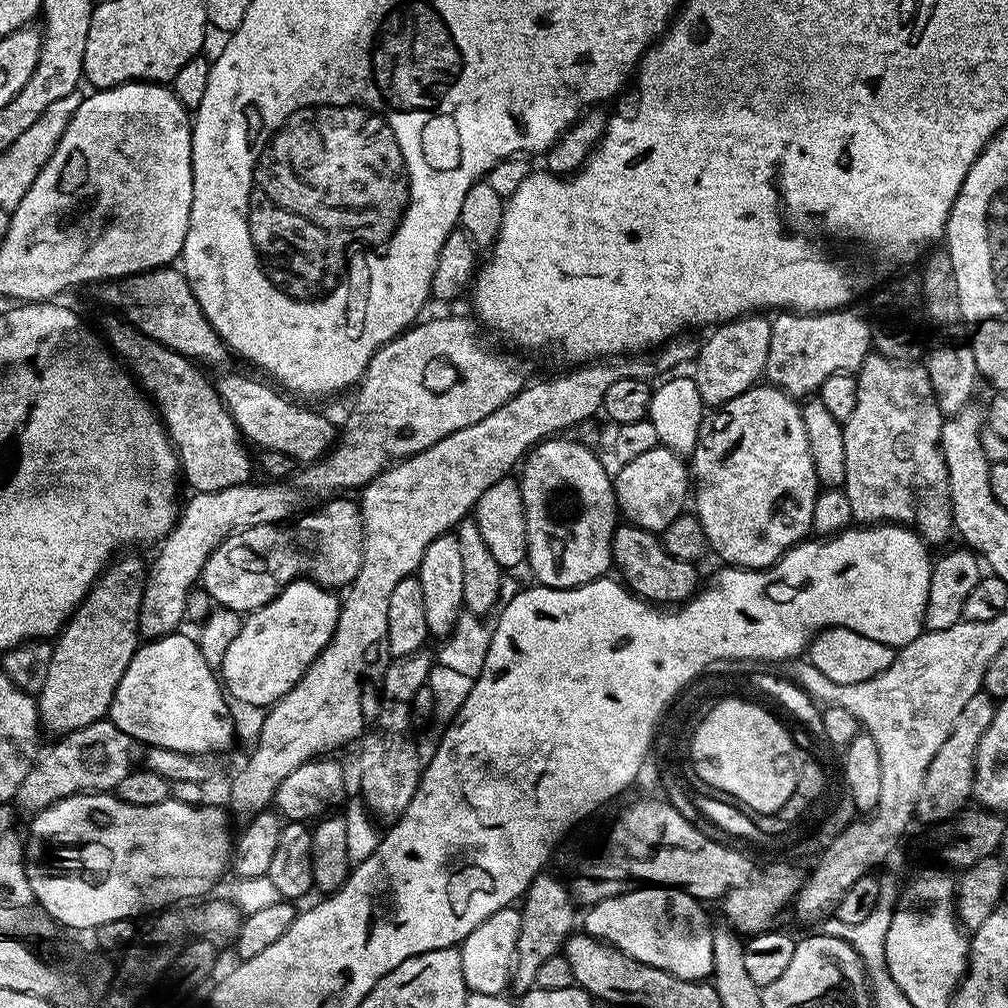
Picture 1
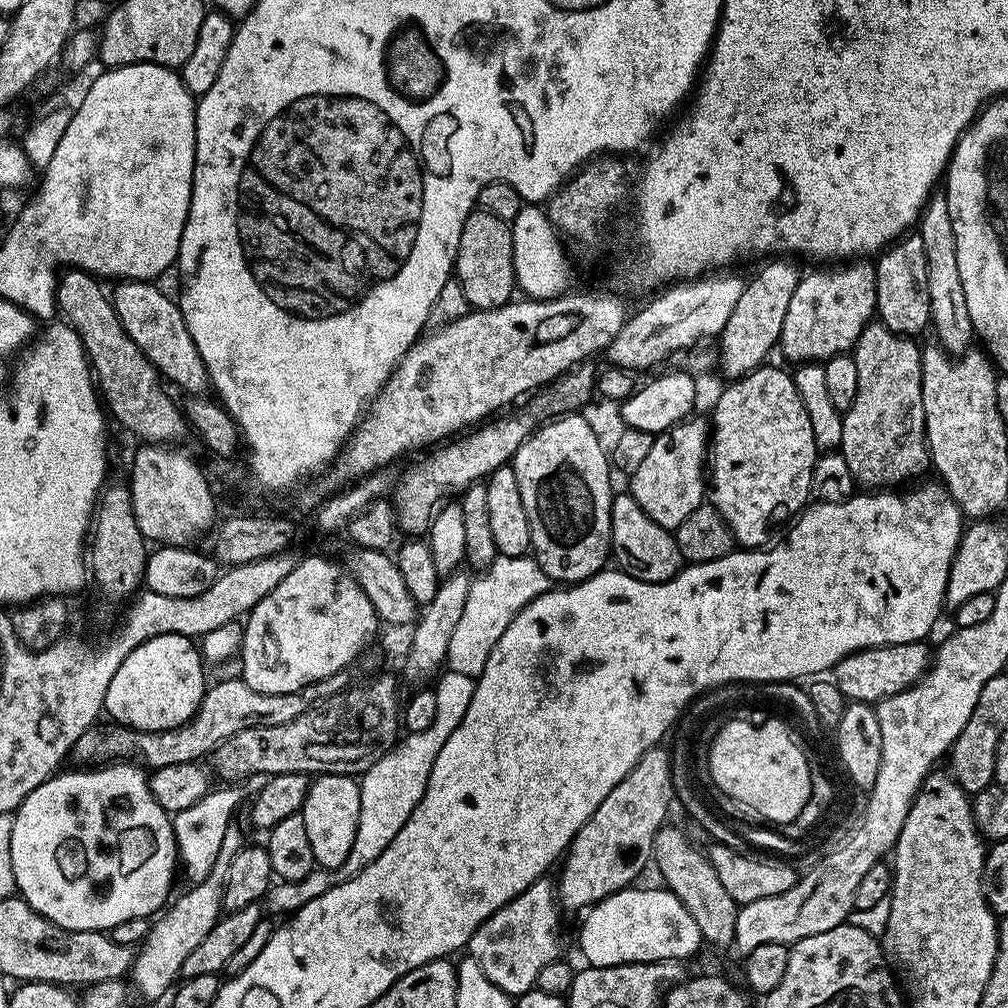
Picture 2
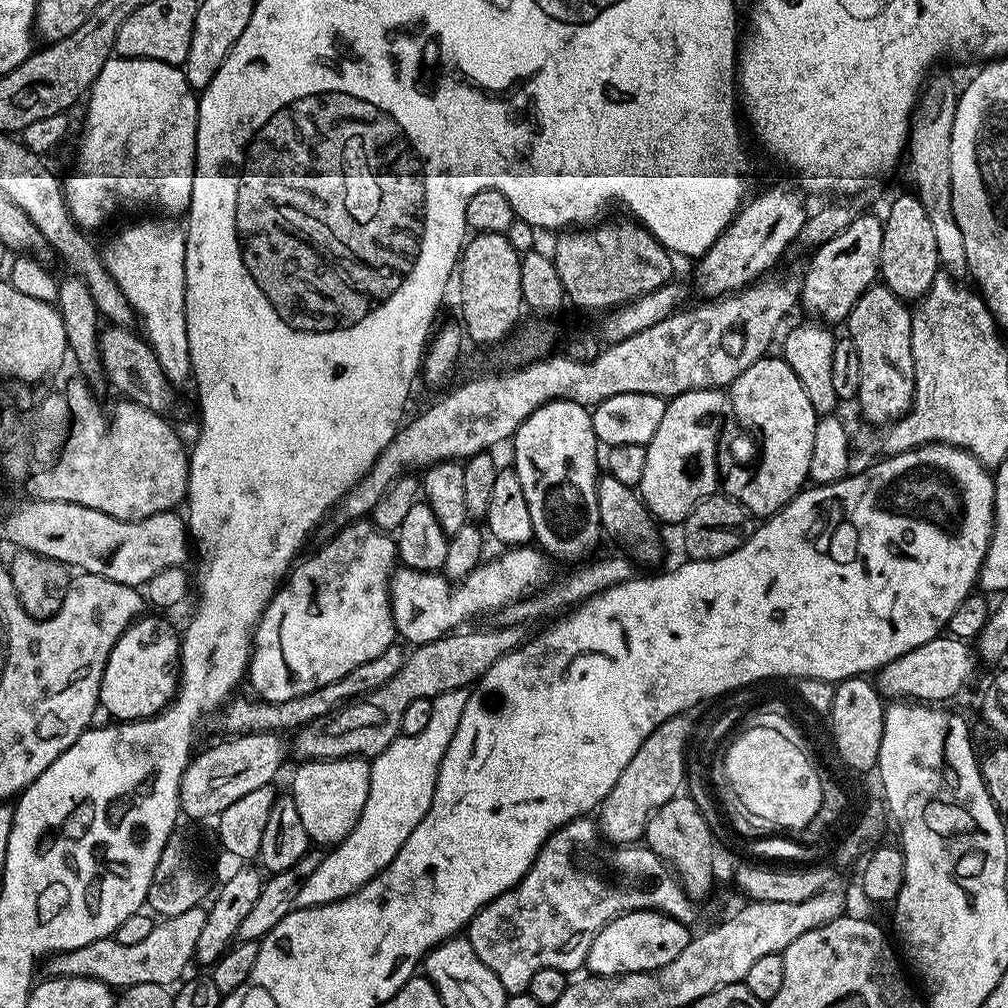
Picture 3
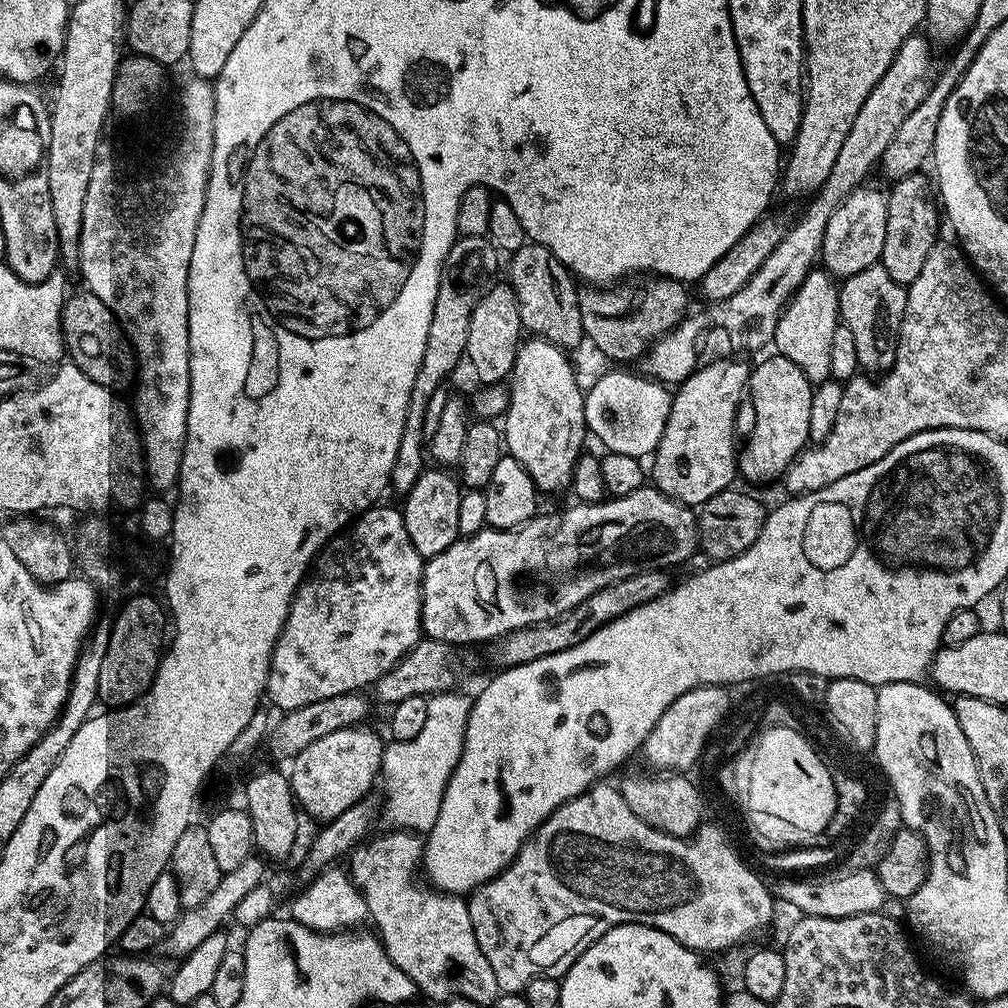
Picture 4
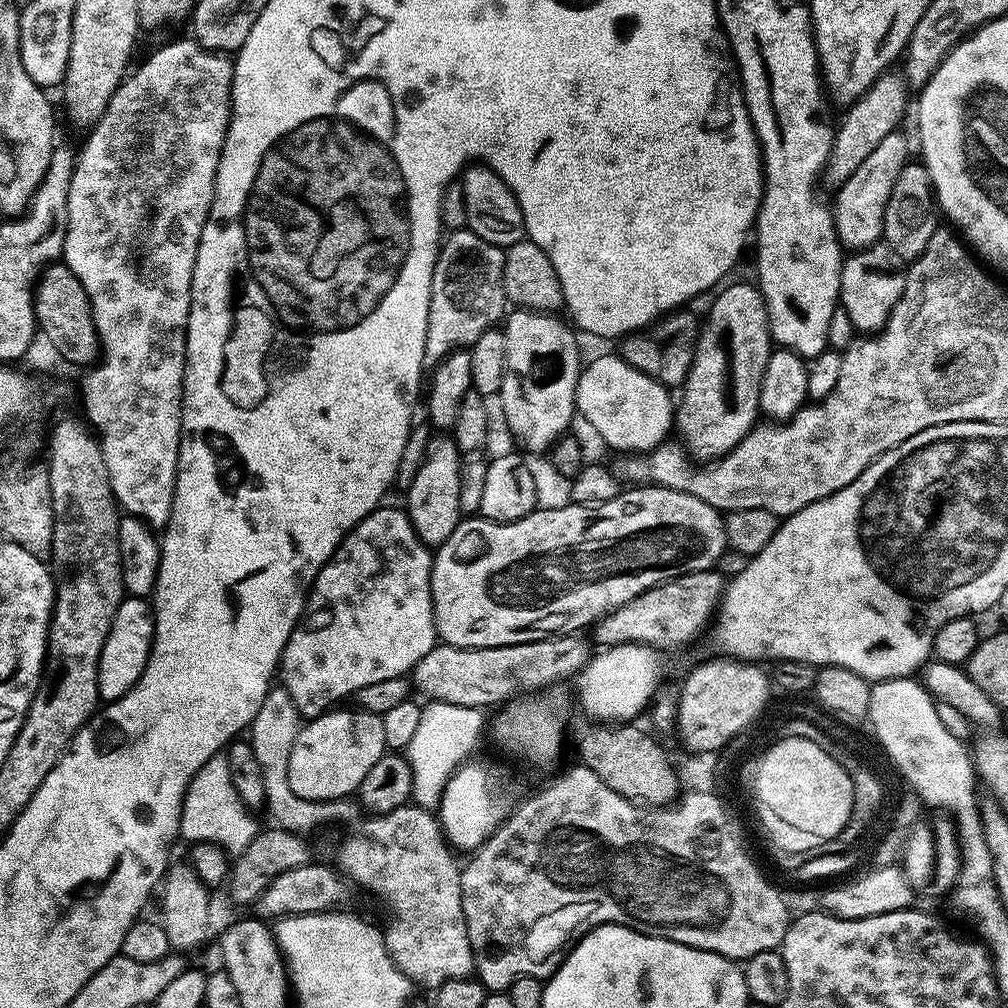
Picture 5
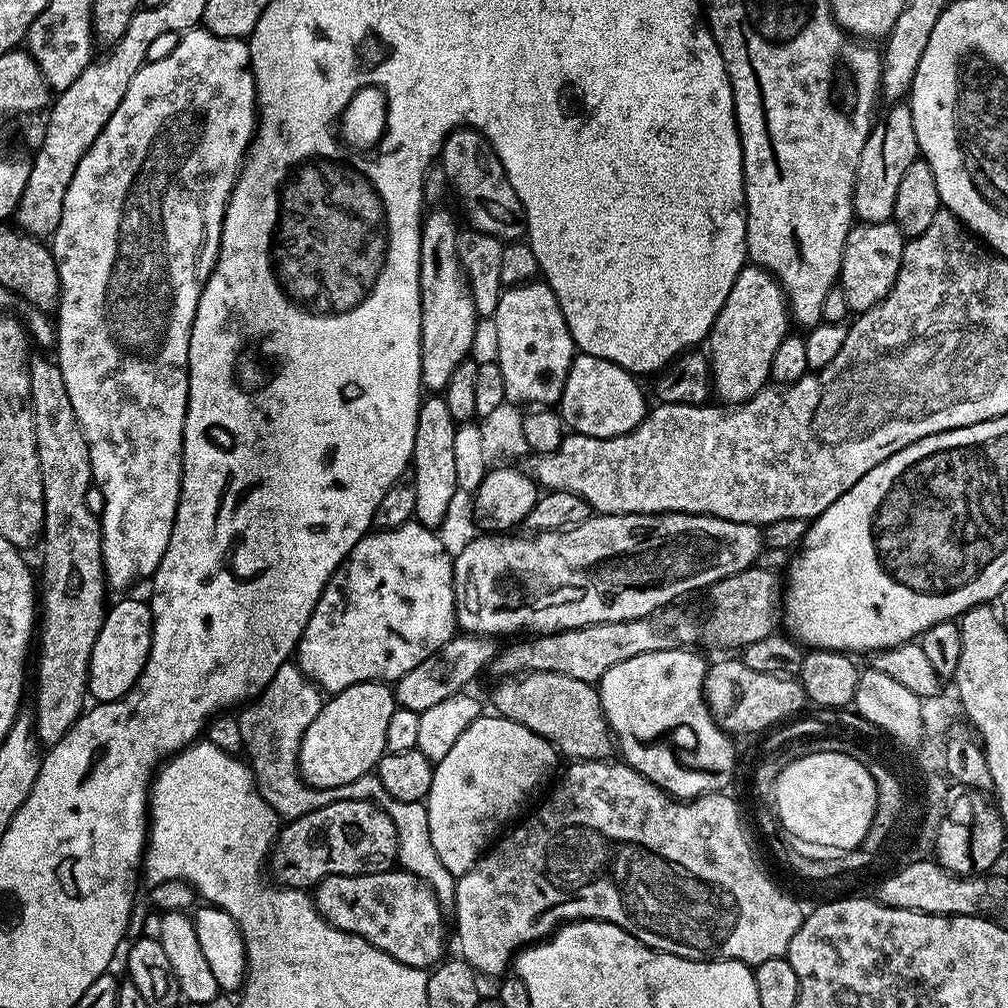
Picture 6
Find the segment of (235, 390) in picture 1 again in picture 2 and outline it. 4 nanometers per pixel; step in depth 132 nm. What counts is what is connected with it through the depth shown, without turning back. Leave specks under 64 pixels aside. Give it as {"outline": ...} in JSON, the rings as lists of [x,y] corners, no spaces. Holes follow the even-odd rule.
{"outline":[[[125,280],[115,285],[116,289],[111,289],[110,299],[118,322],[130,334],[130,338],[136,346],[159,371],[163,379],[169,385],[177,384],[184,391],[184,394],[204,394],[209,391],[210,379],[207,365],[202,360],[202,354],[198,352],[198,346],[194,344],[194,338],[190,338],[190,330],[184,325],[184,315],[180,309],[179,303],[172,300],[160,288],[155,288],[155,283],[146,280]]]}

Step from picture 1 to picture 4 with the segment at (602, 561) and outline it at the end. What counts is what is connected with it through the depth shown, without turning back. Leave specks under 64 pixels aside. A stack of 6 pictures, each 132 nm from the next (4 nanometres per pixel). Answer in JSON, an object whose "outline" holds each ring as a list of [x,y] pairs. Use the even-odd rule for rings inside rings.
{"outline":[[[528,338],[521,343],[516,361],[512,367],[510,387],[508,388],[508,410],[502,417],[502,435],[507,455],[513,456],[530,474],[537,489],[544,492],[560,492],[572,483],[576,460],[582,455],[580,448],[586,437],[584,423],[584,397],[576,372],[568,361],[569,353],[539,338]]]}

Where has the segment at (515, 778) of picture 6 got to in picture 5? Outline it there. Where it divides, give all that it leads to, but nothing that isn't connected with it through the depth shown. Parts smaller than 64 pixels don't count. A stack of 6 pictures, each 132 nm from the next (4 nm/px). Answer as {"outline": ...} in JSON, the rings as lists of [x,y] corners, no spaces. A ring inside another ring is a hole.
{"outline":[[[469,759],[452,775],[440,799],[438,819],[444,838],[453,849],[461,848],[465,854],[482,847],[496,829],[512,815],[521,799],[520,784],[504,764],[492,760]]]}

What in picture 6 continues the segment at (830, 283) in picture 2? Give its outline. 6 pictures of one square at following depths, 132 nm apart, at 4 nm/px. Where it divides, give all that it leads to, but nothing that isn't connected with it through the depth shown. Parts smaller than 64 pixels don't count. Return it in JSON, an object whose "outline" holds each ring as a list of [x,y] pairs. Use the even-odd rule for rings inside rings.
{"outline":[[[896,102],[889,108],[892,109],[885,116],[883,113],[879,117],[872,133],[866,138],[866,146],[862,146],[862,158],[858,162],[852,211],[855,219],[865,224],[892,220],[894,198],[898,198],[898,185],[902,183],[910,162],[918,159],[920,150],[914,134],[911,107],[907,103]]]}

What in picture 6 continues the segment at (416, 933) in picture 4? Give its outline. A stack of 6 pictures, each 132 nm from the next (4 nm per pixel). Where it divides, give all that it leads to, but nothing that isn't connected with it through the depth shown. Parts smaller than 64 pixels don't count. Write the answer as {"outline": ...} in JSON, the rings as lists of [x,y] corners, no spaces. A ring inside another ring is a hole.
{"outline":[[[289,662],[280,667],[278,674],[274,674],[272,681],[260,691],[256,699],[247,701],[239,709],[238,719],[242,726],[244,752],[256,778],[256,788],[261,798],[275,810],[277,817],[285,821],[297,820],[322,806],[330,806],[330,802],[339,800],[383,802],[386,814],[390,814],[394,822],[394,830],[398,830],[399,867],[425,880],[434,890],[440,907],[451,909],[456,903],[458,878],[450,874],[446,866],[442,866],[442,861],[434,850],[434,842],[430,842],[430,818],[423,803],[398,802],[389,798],[386,786],[382,786],[375,774],[363,776],[337,788],[312,788],[300,779],[298,750],[302,746],[302,734],[306,734],[306,726],[310,726],[314,718],[318,718],[318,710],[324,701],[321,689],[317,688],[300,665]]]}

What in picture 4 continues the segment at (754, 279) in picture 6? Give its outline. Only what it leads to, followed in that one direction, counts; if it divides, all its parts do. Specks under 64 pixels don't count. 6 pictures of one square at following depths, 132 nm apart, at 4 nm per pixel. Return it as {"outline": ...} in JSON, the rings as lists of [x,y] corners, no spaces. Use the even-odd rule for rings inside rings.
{"outline":[[[716,360],[713,364],[704,362],[675,389],[666,430],[650,460],[650,480],[659,492],[665,492],[671,500],[680,504],[699,506],[714,494],[733,487],[732,479],[738,476],[736,411],[740,408],[740,399],[743,396],[745,399],[749,375],[749,365],[744,365],[740,360]]]}

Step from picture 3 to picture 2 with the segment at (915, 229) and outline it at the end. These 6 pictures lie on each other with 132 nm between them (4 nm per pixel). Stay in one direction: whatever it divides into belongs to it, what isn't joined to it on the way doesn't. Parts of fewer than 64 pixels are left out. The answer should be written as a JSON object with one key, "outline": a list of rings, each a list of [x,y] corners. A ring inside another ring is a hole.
{"outline":[[[908,234],[891,243],[875,261],[878,298],[876,316],[896,336],[919,337],[919,332],[932,322],[930,285],[926,282],[926,249],[918,234]]]}

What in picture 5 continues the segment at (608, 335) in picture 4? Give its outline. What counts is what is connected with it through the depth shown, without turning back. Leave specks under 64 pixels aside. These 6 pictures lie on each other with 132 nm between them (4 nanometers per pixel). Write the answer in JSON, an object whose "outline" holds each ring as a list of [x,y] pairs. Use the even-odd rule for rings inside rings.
{"outline":[[[689,310],[669,312],[667,316],[656,321],[650,328],[632,333],[619,341],[618,355],[634,370],[654,378],[669,390],[676,390],[683,385],[684,379],[690,374],[690,366],[694,362],[696,343],[700,337],[698,316]],[[676,388],[676,389],[675,389]]]}

